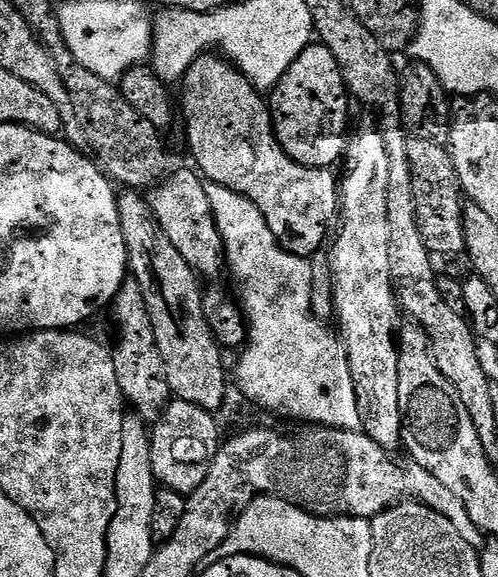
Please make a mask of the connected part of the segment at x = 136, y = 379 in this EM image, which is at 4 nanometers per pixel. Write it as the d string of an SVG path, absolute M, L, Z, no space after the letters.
M127 278L124 286L118 290L118 296L112 300L114 323L118 326L118 348L113 348L116 365L116 381L122 390L122 398L130 403L149 421L157 420L163 407L171 402L172 392L162 365L162 355L154 341L154 325L150 321L150 311L146 307L146 297L138 285L137 279Z

